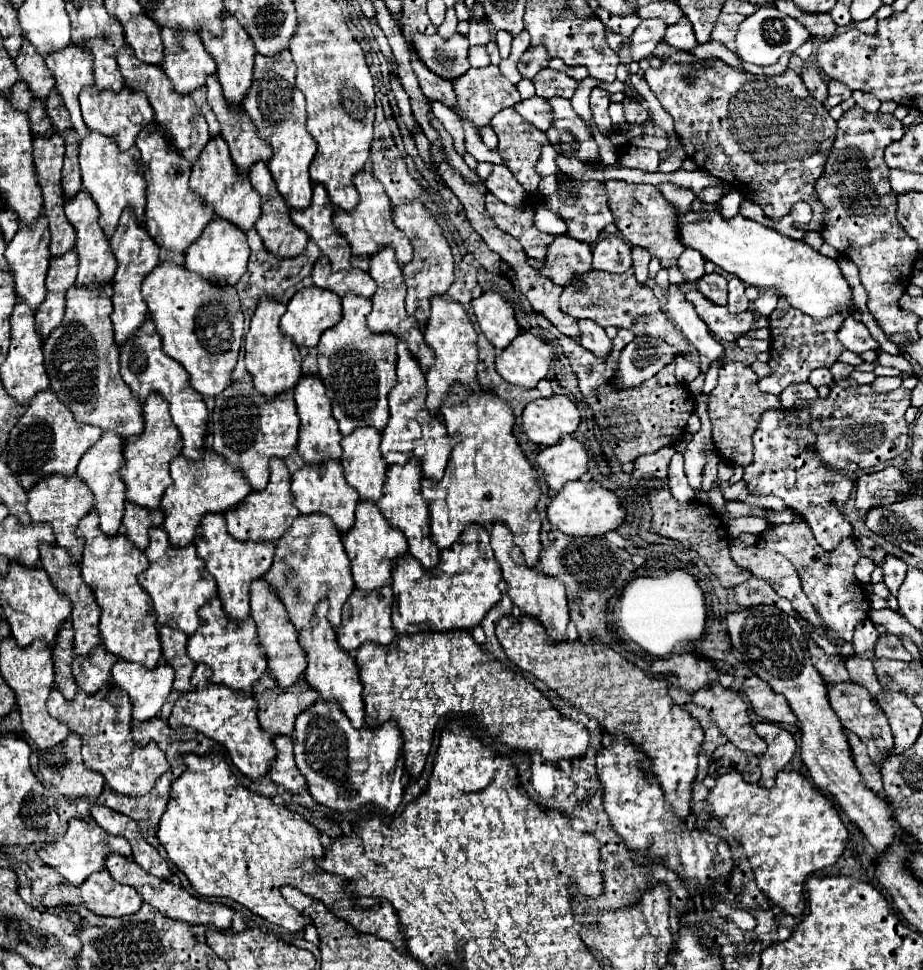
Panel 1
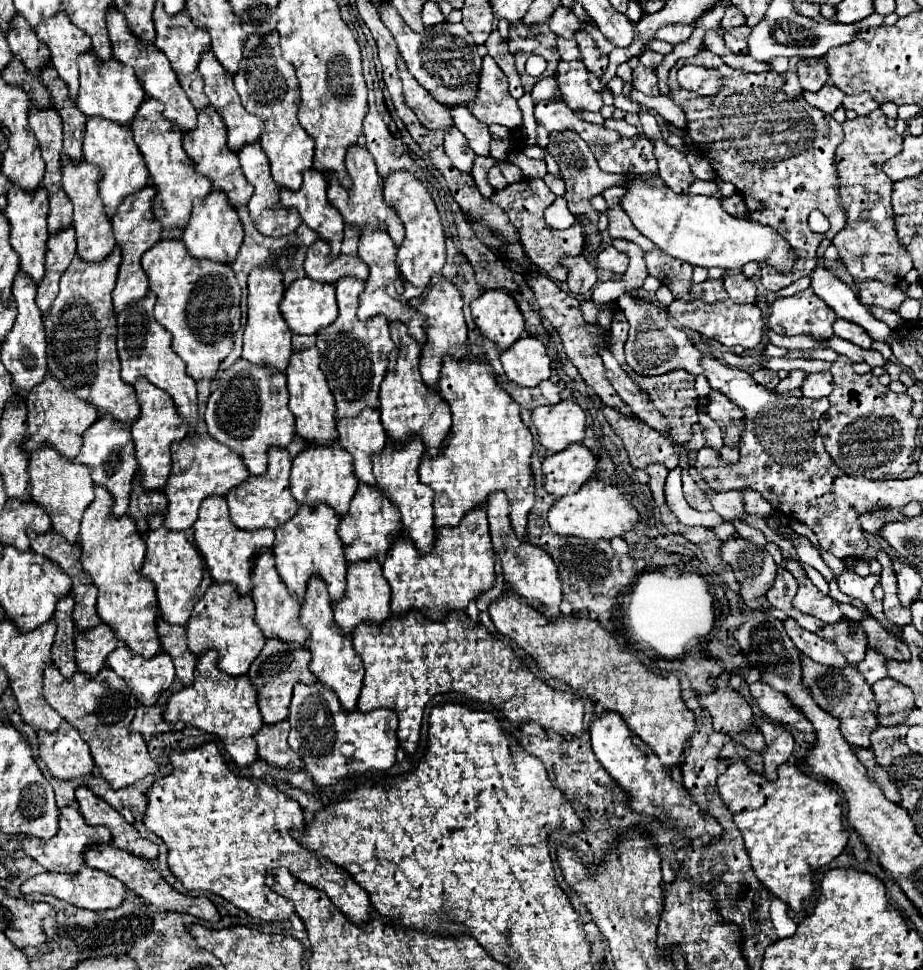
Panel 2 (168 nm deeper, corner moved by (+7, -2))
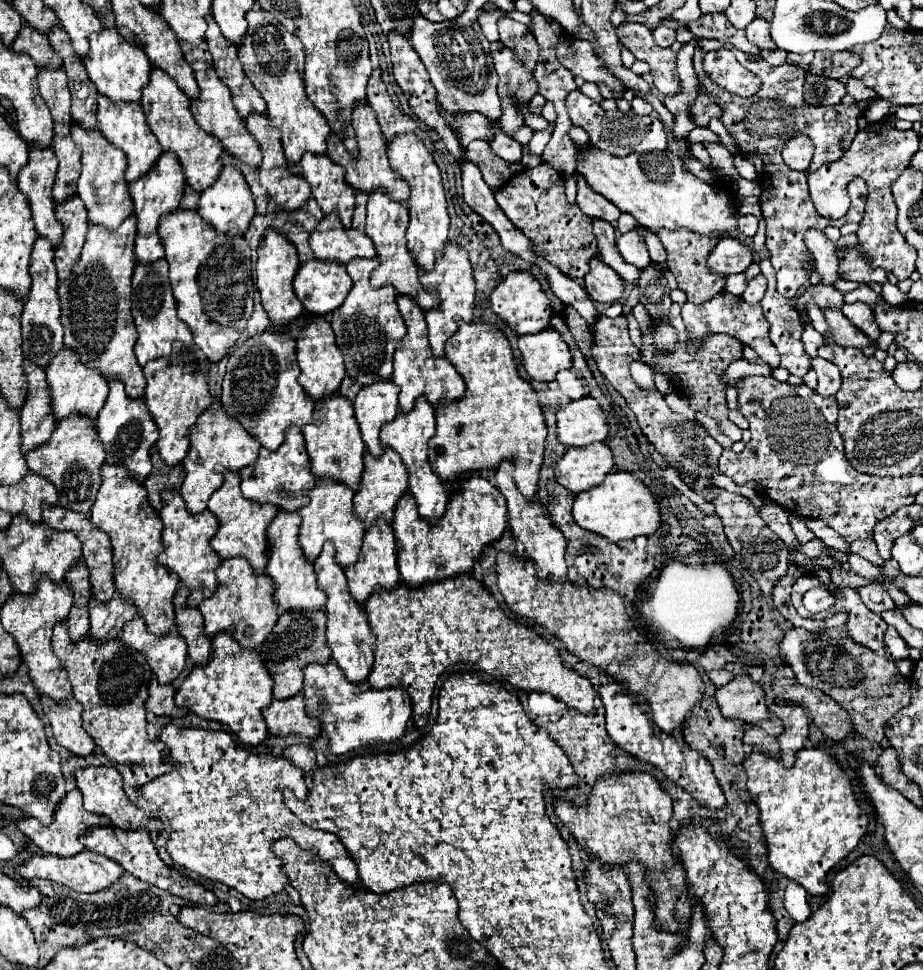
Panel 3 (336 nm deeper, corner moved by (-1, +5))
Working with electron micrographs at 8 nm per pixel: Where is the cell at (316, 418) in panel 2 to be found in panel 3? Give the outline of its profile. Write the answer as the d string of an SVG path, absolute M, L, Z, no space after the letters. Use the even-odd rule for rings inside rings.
M309 316L307 326L297 336L297 362L301 368L299 384L305 388L305 392L313 398L325 398L339 390L339 384L345 376L345 362L341 358L341 352L337 350L331 324L323 316Z

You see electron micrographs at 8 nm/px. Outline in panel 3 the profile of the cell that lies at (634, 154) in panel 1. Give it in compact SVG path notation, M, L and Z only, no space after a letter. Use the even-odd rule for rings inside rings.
M573 90L567 96L567 110L573 120L573 124L583 126L583 130L589 134L591 144L617 156L633 154L633 152L653 152L653 150L665 150L667 148L667 132L663 122L657 116L639 116L633 110L629 114L619 110L603 110L597 102L581 94L579 90Z

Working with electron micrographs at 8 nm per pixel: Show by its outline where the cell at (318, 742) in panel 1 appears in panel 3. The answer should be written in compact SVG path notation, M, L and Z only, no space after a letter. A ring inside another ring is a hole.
M333 660L327 664L305 666L303 696L307 702L307 714L321 720L323 732L331 740L329 750L333 754L345 754L363 746L395 742L403 736L407 720L411 718L411 698L403 688L375 690L367 684L353 684L345 678L345 674L341 674Z

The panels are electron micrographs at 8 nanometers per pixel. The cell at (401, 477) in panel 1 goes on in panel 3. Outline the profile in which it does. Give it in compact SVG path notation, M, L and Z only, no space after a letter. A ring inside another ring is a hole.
M417 398L415 406L409 414L401 414L401 410L399 410L397 416L393 418L393 422L387 422L381 428L381 444L389 446L397 454L401 454L403 464L409 470L409 492L417 500L421 518L425 518L429 522L437 522L443 516L445 506L449 502L449 496L445 494L445 486L441 486L441 478L437 478L437 474L433 474L429 460L427 460L427 442L433 438L433 434L435 434L435 410L433 410L433 406L429 406L429 402L425 402L425 398Z

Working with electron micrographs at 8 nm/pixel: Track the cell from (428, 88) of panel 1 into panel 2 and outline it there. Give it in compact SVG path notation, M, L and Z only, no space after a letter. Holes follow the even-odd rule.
M453 105L453 107L447 107L451 117L453 117L453 123L455 127L467 137L467 143L469 147L477 153L477 155L489 155L489 143L491 143L491 135L487 131L487 125L477 121L467 107L463 105Z

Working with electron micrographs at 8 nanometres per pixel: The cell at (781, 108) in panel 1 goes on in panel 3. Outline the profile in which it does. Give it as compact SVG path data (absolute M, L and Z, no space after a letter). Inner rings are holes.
M729 46L729 50L737 56L737 60L757 74L763 80L761 90L751 96L751 98L741 98L735 96L721 86L711 90L715 98L719 100L723 108L721 122L729 130L729 134L755 134L755 152L745 154L745 158L755 164L757 174L759 174L759 184L763 186L761 194L761 210L767 226L767 248L771 252L771 264L777 272L777 292L785 298L795 298L801 290L801 286L809 280L809 272L803 270L801 258L807 252L807 246L803 242L803 234L809 228L825 230L827 226L837 226L841 228L847 222L861 222L863 210L865 210L865 200L867 200L867 186L865 180L855 178L847 188L851 196L851 208L841 220L829 220L817 214L809 190L807 190L807 174L805 172L795 172L791 170L783 158L781 158L781 148L787 138L803 132L813 140L815 146L815 156L811 160L809 170L821 168L825 162L835 162L839 160L847 148L851 146L855 134L857 134L857 120L861 114L869 108L869 102L855 102L851 106L837 104L837 106L807 106L801 94L803 80L805 80L805 70L801 66L793 64L781 64L781 66L769 66L761 56L757 54L743 54L735 46Z

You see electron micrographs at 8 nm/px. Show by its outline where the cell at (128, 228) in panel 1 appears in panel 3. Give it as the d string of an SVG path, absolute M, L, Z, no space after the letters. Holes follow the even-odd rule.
M161 154L147 174L143 174L137 182L129 184L129 192L133 196L133 214L137 216L135 254L139 262L147 264L163 258L163 246L161 238L157 238L157 226L165 212L175 210L179 206L183 190L185 190L185 178L181 178L181 166L177 166L177 158L173 158L173 154Z

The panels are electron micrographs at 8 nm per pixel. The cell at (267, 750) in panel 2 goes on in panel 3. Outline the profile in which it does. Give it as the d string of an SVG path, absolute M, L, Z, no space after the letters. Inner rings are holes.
M297 694L287 700L273 698L271 706L265 710L265 720L267 720L269 734L277 734L277 736L301 734L313 738L321 732L321 726L317 726L317 722L313 722L305 714L303 694Z

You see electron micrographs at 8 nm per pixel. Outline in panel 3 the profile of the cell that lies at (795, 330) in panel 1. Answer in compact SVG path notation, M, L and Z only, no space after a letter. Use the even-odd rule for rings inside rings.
M825 284L809 286L809 288L795 300L795 308L797 308L799 312L805 312L805 304L807 304L809 300L815 300L821 310L827 310L827 308L839 310L839 308L843 306L843 294L841 294L835 286L825 286Z

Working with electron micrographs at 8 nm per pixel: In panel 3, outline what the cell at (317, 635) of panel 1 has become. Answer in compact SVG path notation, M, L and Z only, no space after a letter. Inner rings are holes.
M325 542L321 554L317 556L317 562L313 562L313 564L315 564L319 586L327 592L327 604L325 604L327 618L329 618L327 620L327 644L333 652L331 658L345 672L347 680L351 680L355 684L363 684L371 672L373 644L375 644L375 636L367 624L365 608L357 606L357 602L353 602L353 596L349 594L345 572L335 562L335 546L331 542Z

